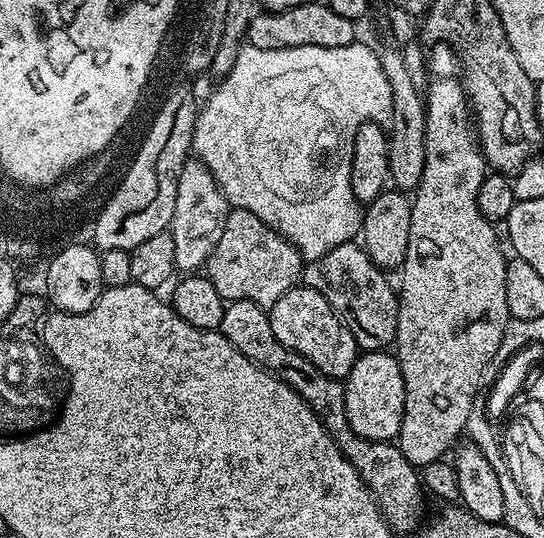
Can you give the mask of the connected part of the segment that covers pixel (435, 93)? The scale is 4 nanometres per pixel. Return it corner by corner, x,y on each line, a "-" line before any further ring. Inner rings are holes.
439,78
439,81
433,83
428,92
425,92
425,105
425,167
423,168
421,182
411,198
410,238
407,240
406,256
399,267
401,286
399,282
397,341
395,343
395,357
403,372
403,380
407,387
405,407
403,408
403,424
399,428
395,444
401,449
403,456
407,456
410,464
418,468
431,464
440,458
445,458
454,449
455,441
453,442
453,440
460,434
461,430
463,432
468,427
471,421
469,413
473,410
473,401
477,398
477,389
481,386
481,377
484,376
485,369
490,369
495,352
501,341
506,337
505,329
511,321
505,292
507,258
501,255
501,246
497,243
496,232
493,231
494,223
486,219
477,206
477,193
480,190
481,182
487,175
487,163
481,157
481,147
475,137
474,127
471,125
471,111
460,83
451,78

